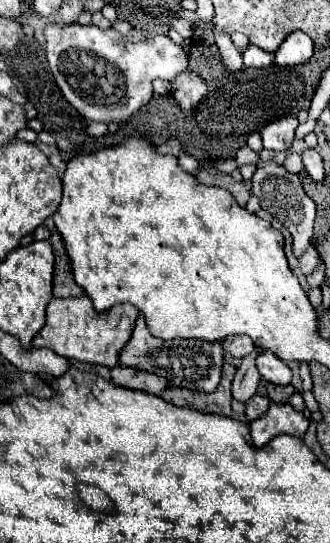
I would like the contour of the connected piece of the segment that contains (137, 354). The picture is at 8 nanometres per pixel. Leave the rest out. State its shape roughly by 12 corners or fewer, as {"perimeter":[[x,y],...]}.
{"perimeter":[[139,313],[121,367],[215,391],[219,341],[153,337]]}

